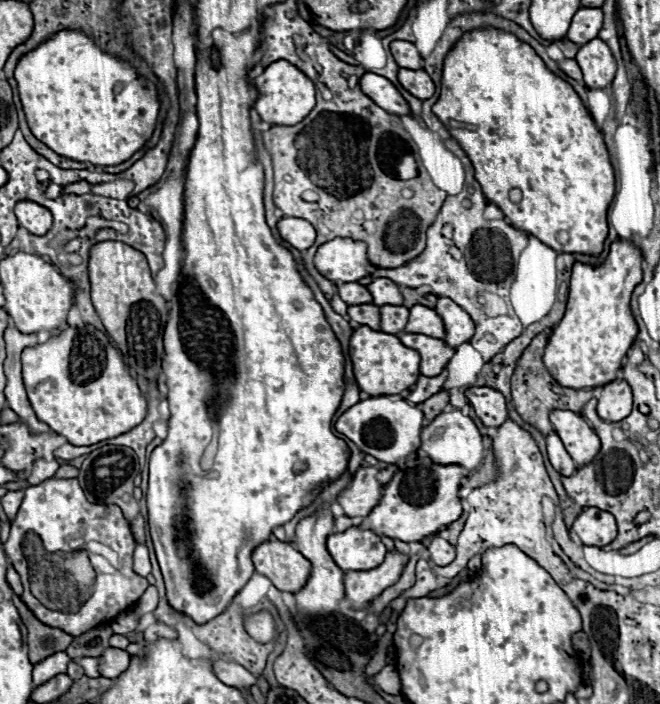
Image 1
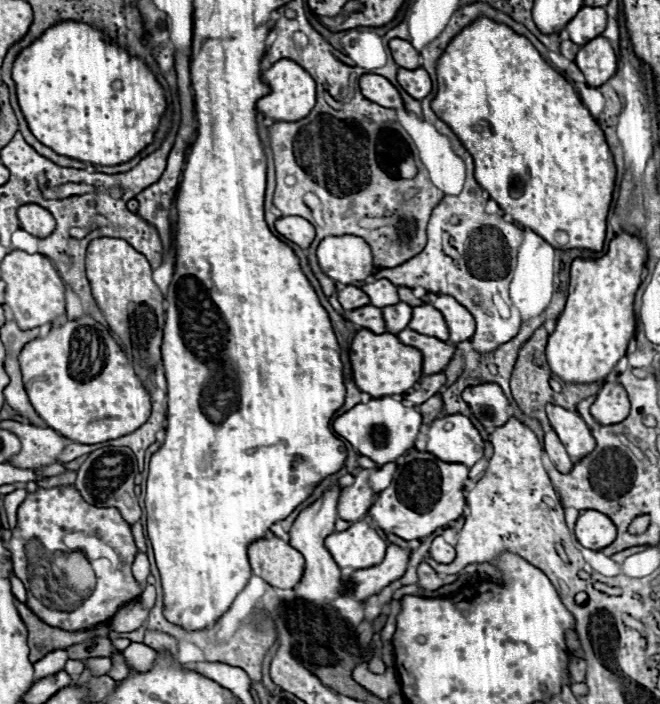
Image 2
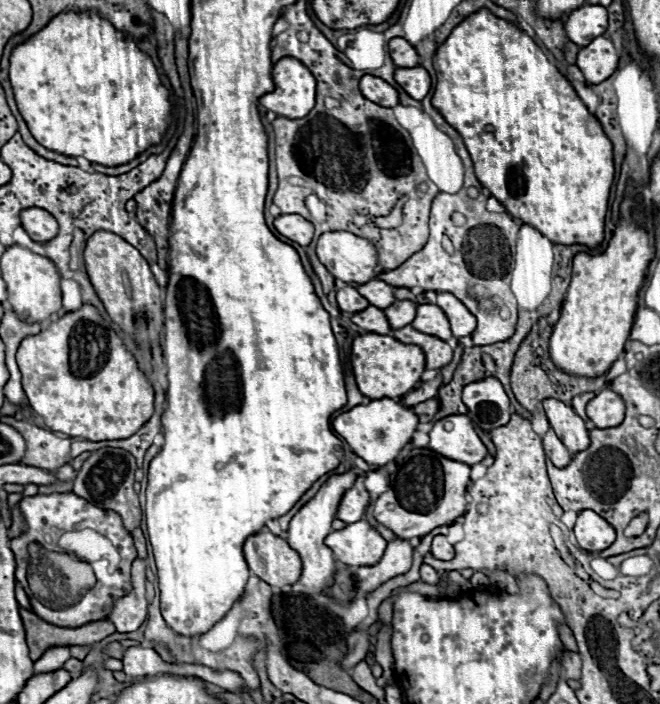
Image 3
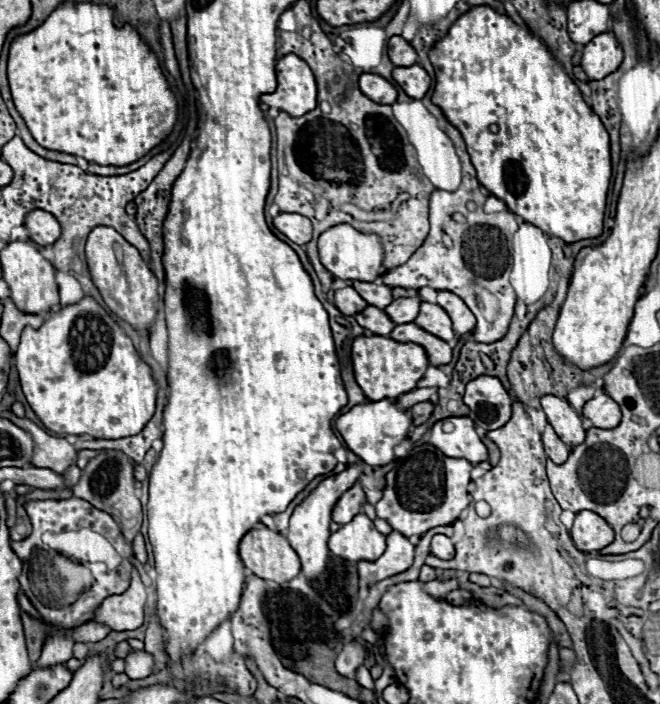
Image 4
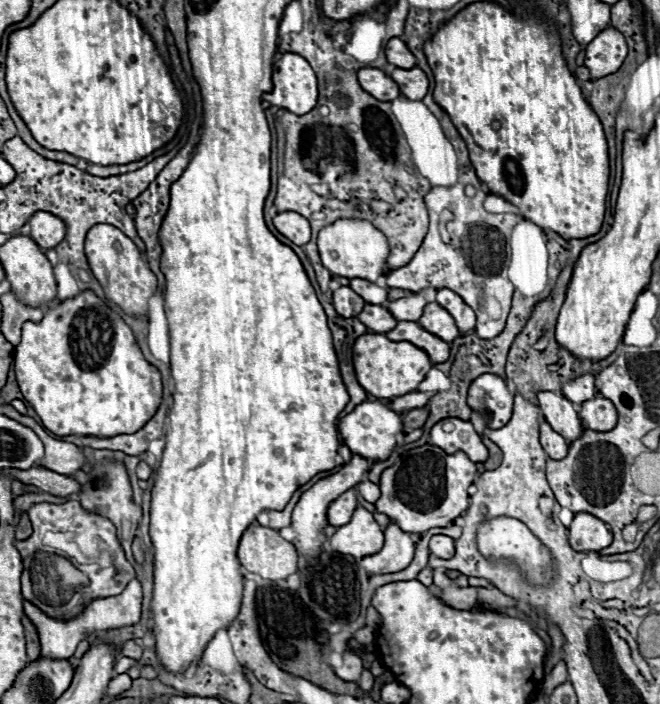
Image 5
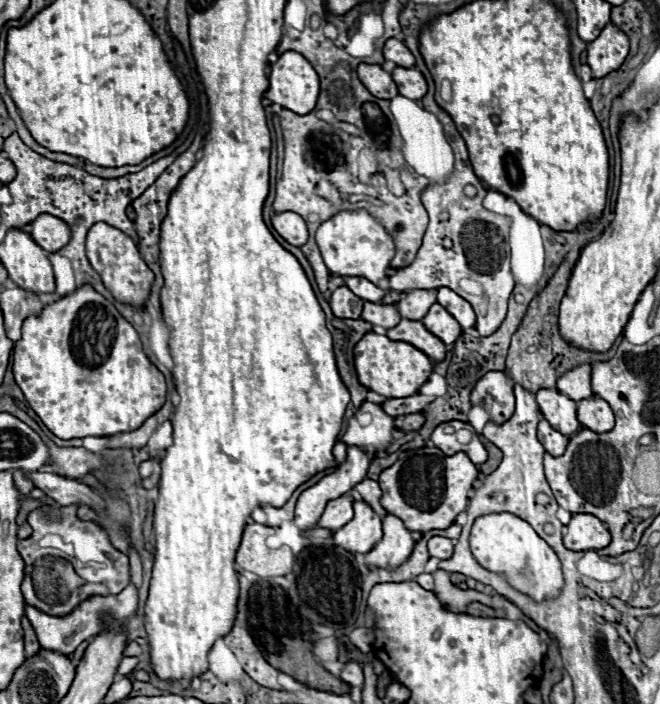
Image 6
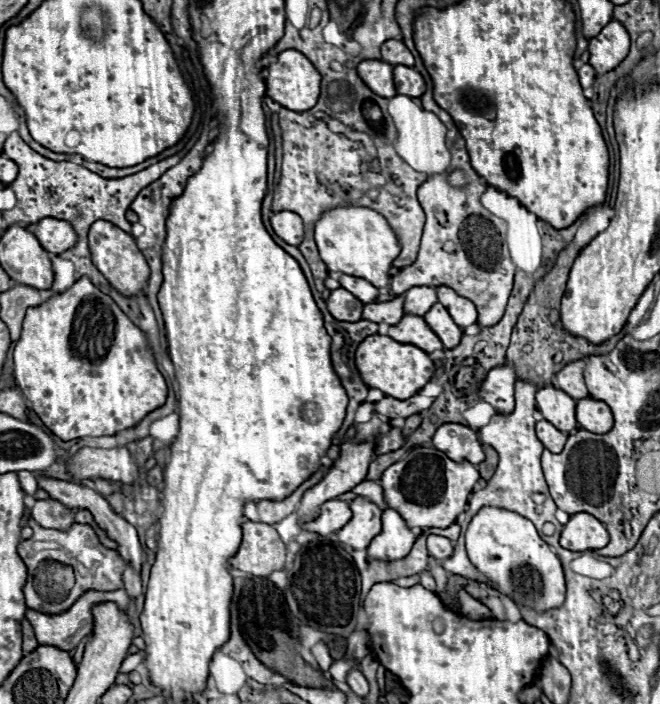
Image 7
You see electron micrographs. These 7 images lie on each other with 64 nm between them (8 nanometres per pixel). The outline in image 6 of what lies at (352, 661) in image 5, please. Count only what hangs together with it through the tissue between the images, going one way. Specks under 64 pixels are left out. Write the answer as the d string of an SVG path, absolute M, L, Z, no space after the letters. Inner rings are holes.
M346 662L342 672L340 672L340 678L350 684L352 688L362 688L364 684L364 676L362 676L362 666L358 662Z

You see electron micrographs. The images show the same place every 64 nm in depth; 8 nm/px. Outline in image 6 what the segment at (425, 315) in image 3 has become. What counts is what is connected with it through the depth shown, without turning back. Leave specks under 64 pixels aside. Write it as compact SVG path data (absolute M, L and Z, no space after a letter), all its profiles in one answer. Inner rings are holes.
M432 304L422 320L434 336L440 336L440 340L444 340L444 344L454 344L462 334L460 324L440 304Z

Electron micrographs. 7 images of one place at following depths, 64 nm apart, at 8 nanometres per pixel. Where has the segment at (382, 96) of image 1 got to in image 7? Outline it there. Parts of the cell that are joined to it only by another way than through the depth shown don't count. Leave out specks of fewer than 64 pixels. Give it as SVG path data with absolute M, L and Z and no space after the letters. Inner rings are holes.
M364 60L358 64L358 74L366 86L378 96L396 96L396 86L392 80L392 66L382 60Z

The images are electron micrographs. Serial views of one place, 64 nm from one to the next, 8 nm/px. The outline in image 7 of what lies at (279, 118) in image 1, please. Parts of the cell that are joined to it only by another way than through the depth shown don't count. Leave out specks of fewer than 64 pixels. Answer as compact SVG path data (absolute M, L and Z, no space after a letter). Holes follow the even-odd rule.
M284 50L266 68L266 96L280 106L306 112L320 96L320 74L298 50Z

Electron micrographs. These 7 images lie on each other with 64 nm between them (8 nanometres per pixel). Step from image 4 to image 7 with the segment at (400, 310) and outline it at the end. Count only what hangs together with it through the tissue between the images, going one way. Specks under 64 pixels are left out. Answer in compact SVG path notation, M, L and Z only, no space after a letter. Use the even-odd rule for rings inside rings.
M414 286L404 292L404 312L416 312L416 316L424 316L436 302L436 288Z

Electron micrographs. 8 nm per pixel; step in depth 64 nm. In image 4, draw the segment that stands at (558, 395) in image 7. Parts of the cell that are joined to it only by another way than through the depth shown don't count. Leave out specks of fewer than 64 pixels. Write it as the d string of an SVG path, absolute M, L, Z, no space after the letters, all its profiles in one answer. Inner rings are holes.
M542 396L542 410L548 416L548 422L556 430L556 434L568 444L568 448L576 448L576 444L584 442L586 430L582 428L582 418L574 412L574 408L556 396Z

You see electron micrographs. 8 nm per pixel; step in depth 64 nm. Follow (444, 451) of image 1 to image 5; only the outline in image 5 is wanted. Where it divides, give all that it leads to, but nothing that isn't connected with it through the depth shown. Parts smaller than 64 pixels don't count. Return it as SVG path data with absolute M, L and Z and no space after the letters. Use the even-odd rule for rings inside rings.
M444 418L434 424L430 432L430 442L442 448L444 452L464 452L472 462L484 462L488 458L488 450L482 444L480 434L474 432L470 420L460 418Z

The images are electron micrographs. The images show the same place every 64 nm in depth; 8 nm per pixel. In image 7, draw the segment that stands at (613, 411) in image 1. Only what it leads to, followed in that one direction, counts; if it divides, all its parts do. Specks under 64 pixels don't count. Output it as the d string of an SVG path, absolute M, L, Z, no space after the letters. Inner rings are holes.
M592 398L578 400L576 420L578 420L580 428L584 428L588 432L596 432L596 434L608 432L614 424L610 408L602 400L592 400Z

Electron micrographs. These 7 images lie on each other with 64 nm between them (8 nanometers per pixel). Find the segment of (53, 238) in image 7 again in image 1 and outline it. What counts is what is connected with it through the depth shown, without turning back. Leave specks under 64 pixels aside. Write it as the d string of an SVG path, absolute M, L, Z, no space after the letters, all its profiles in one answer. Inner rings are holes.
M22 200L14 206L14 212L16 212L16 218L18 218L18 224L22 228L26 228L30 234L36 234L36 236L42 236L50 230L52 226L52 214L42 206L42 204L36 204L32 200Z

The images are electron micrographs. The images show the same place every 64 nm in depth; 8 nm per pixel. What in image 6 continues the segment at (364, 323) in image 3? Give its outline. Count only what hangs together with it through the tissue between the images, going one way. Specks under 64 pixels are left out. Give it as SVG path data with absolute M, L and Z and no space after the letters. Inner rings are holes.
M366 302L364 304L364 312L360 316L364 322L370 322L372 326L380 326L380 328L392 328L392 324L400 322L398 310L394 304L372 304Z

